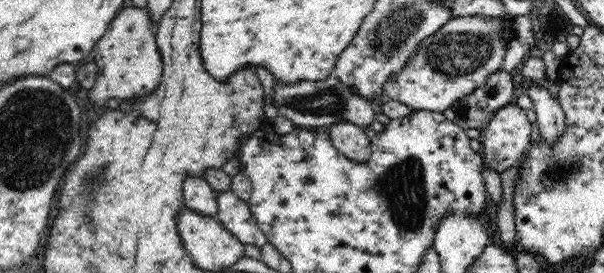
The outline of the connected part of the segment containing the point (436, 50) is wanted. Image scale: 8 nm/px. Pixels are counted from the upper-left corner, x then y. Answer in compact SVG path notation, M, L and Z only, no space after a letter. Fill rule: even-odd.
M482 17L450 19L442 25L441 29L438 29L438 32L426 37L426 40L419 44L414 56L406 61L401 71L394 78L386 81L383 86L383 95L387 100L399 101L416 110L442 112L443 109L454 105L454 101L460 97L474 92L494 71L501 69L502 61L507 54L507 41L499 37L500 31L501 25L493 23L491 19Z

